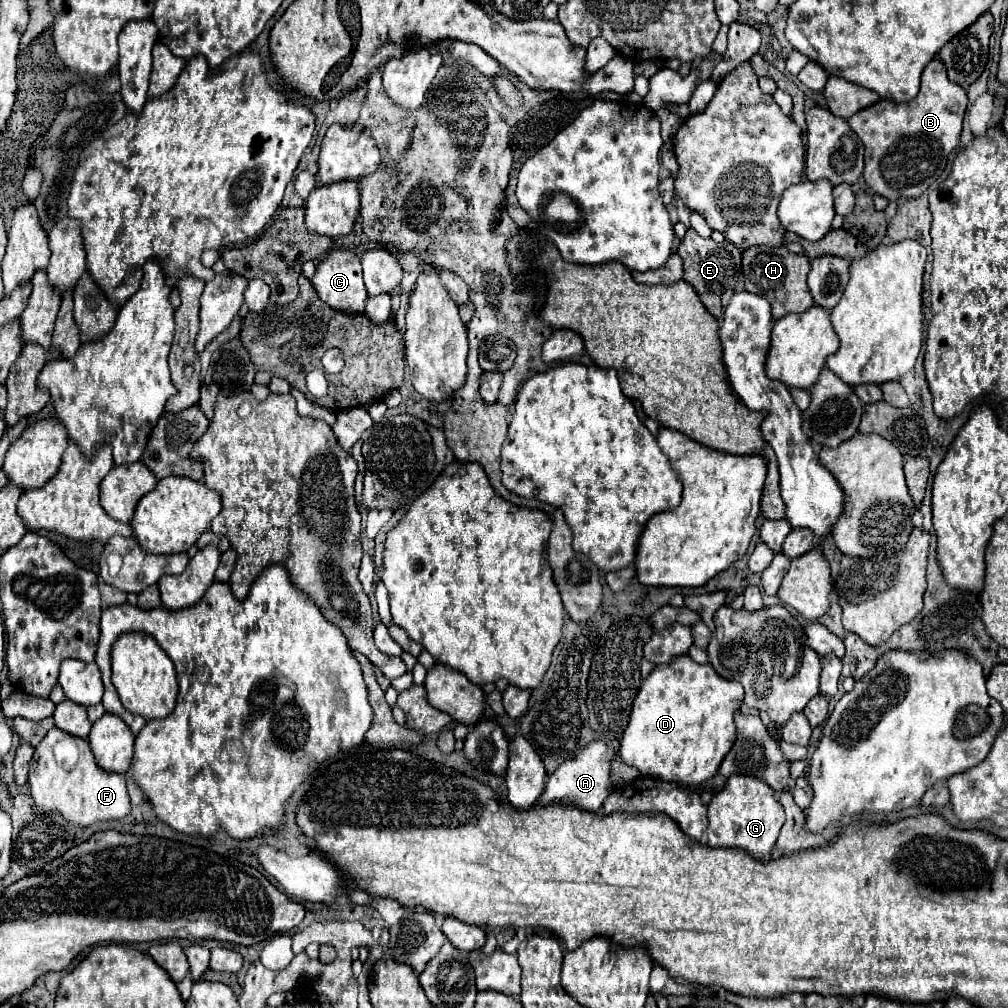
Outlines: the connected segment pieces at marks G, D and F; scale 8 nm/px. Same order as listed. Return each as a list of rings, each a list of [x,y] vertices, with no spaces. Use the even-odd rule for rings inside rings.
[[[731,776],[721,792],[713,796],[707,808],[707,818],[709,818],[709,828],[707,828],[707,838],[711,848],[739,848],[747,854],[751,854],[755,860],[769,860],[771,848],[777,842],[779,830],[783,826],[783,808],[775,800],[775,792],[759,778],[755,776]]]
[[[687,654],[671,664],[655,666],[633,700],[629,726],[621,738],[621,758],[645,776],[699,786],[713,778],[735,742],[735,712],[743,702],[743,686],[723,680],[711,664],[697,664]]]
[[[51,728],[41,744],[35,748],[27,788],[35,806],[43,814],[57,812],[63,820],[79,828],[91,828],[97,822],[125,820],[129,816],[129,794],[123,774],[103,772],[93,758],[89,742],[75,738],[59,728]]]

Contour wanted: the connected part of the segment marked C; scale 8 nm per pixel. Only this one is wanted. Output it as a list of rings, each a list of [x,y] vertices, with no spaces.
[[[333,250],[325,256],[325,260],[317,266],[315,278],[311,280],[311,284],[315,286],[319,298],[329,304],[333,310],[343,312],[343,314],[363,314],[365,312],[365,304],[367,304],[367,290],[363,284],[363,272],[361,272],[361,264],[359,258],[349,252],[349,250]]]

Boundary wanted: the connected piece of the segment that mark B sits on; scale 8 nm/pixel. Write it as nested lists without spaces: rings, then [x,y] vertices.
[[[933,58],[923,70],[921,90],[911,102],[895,104],[879,100],[871,108],[851,116],[847,122],[865,146],[863,178],[867,186],[887,200],[921,196],[935,180],[941,178],[949,154],[959,146],[965,108],[967,92],[959,84],[951,82],[947,78],[945,64],[939,58]]]

